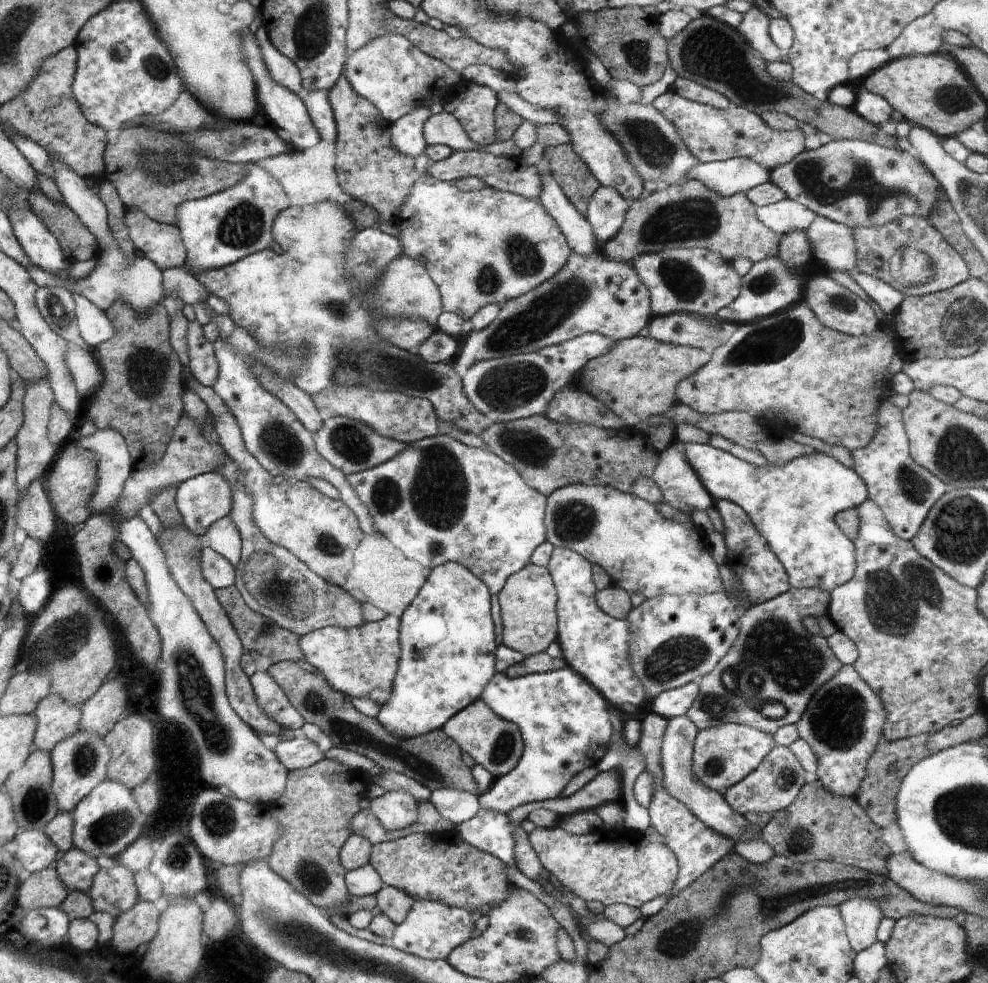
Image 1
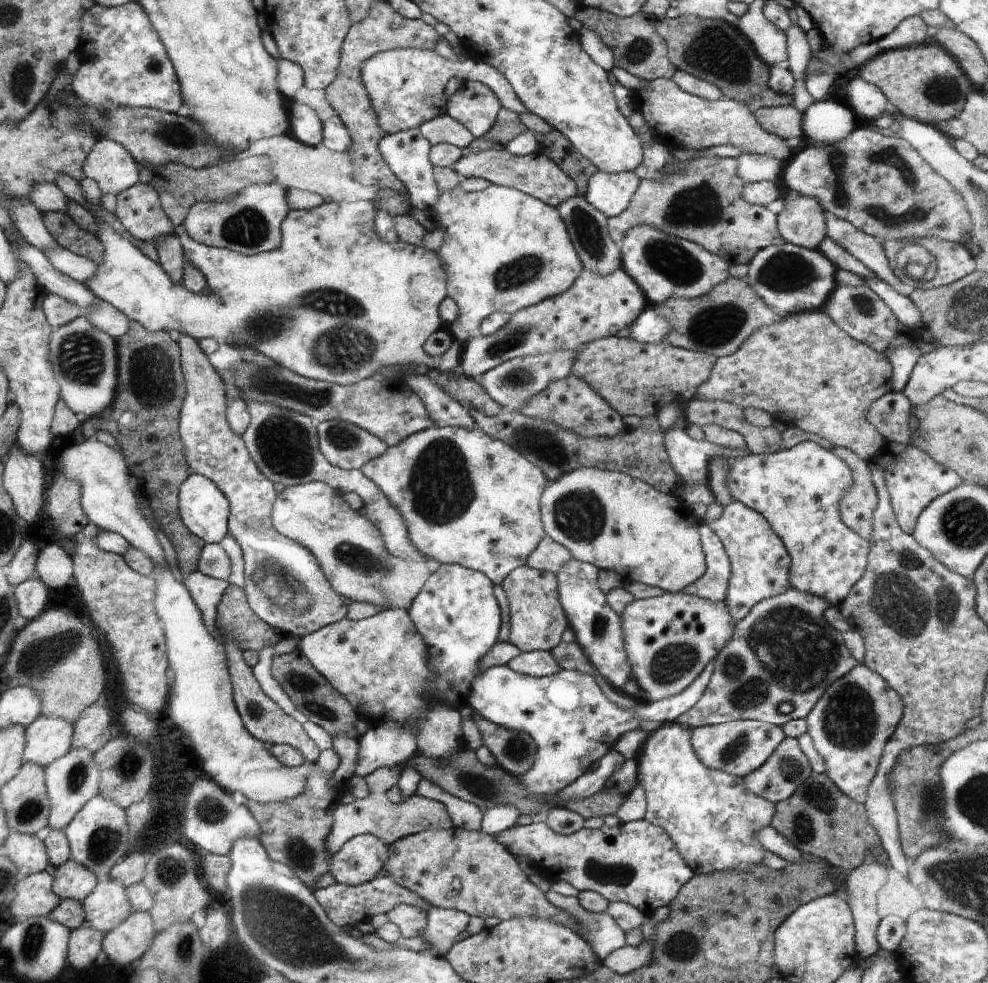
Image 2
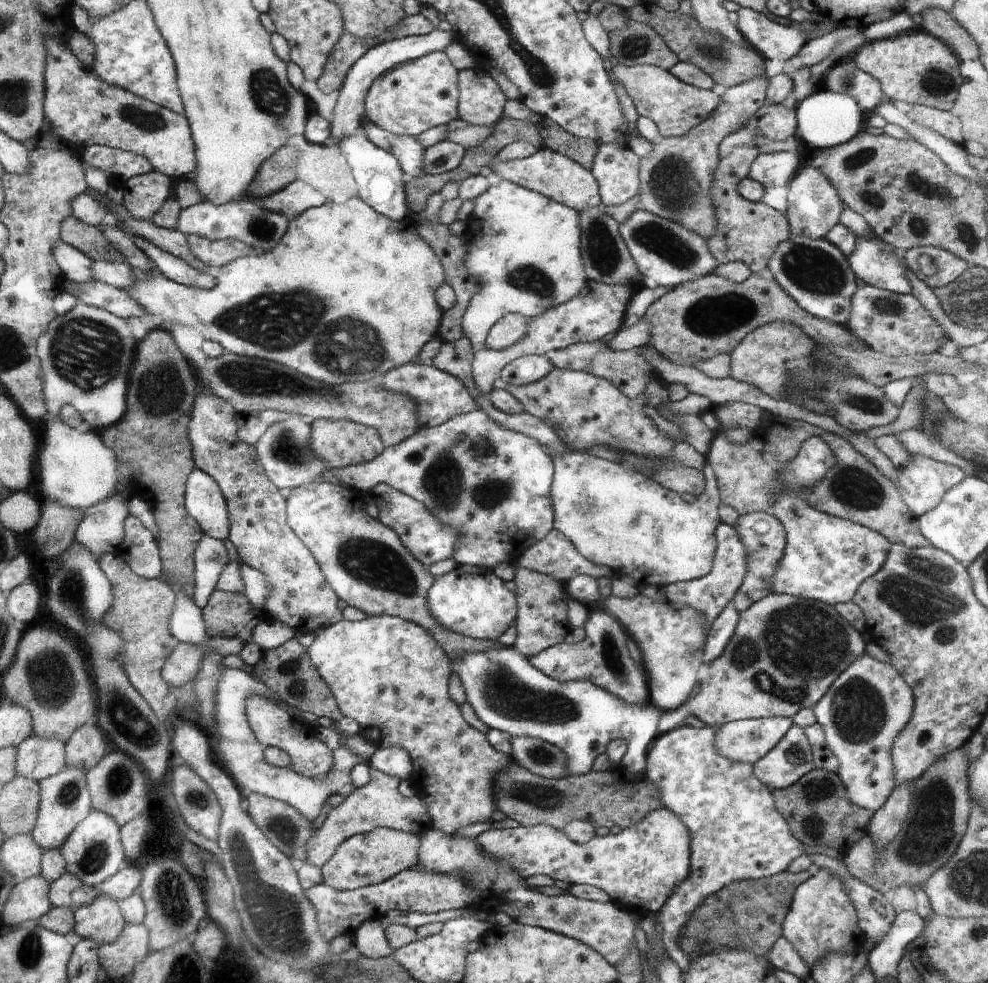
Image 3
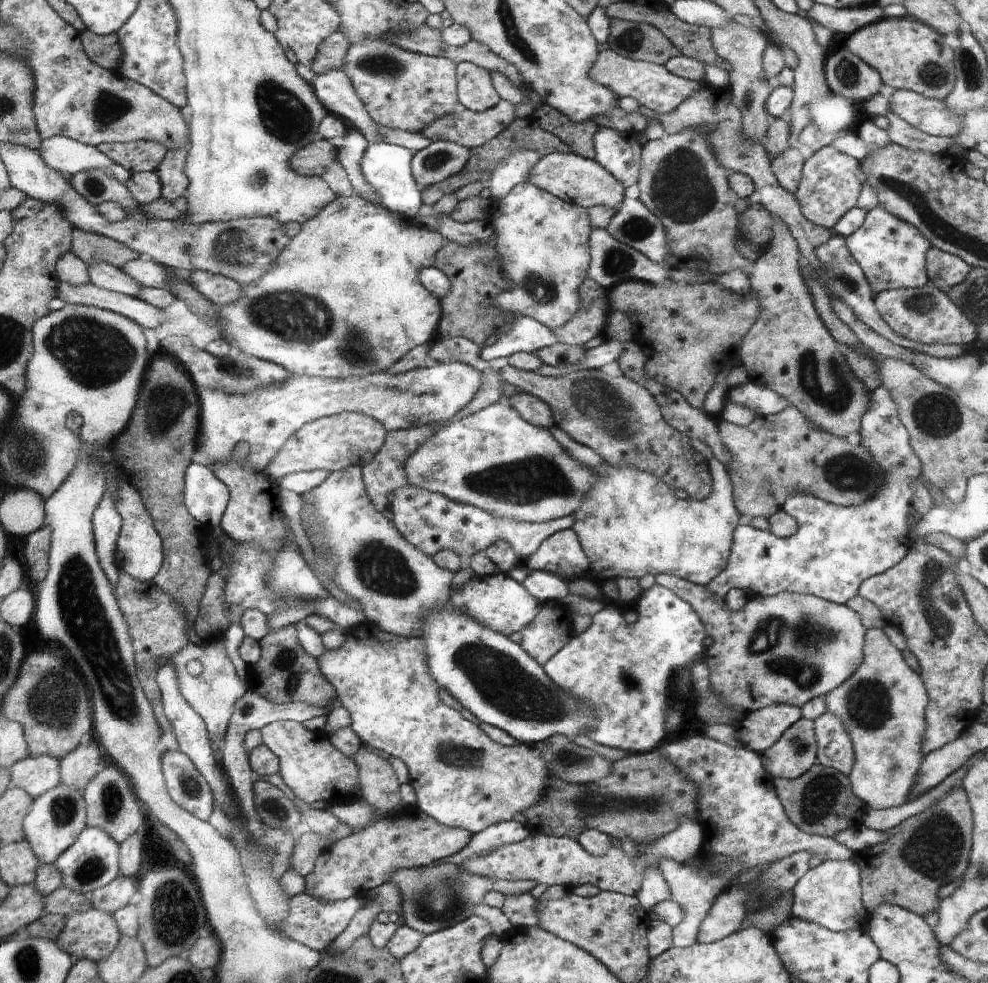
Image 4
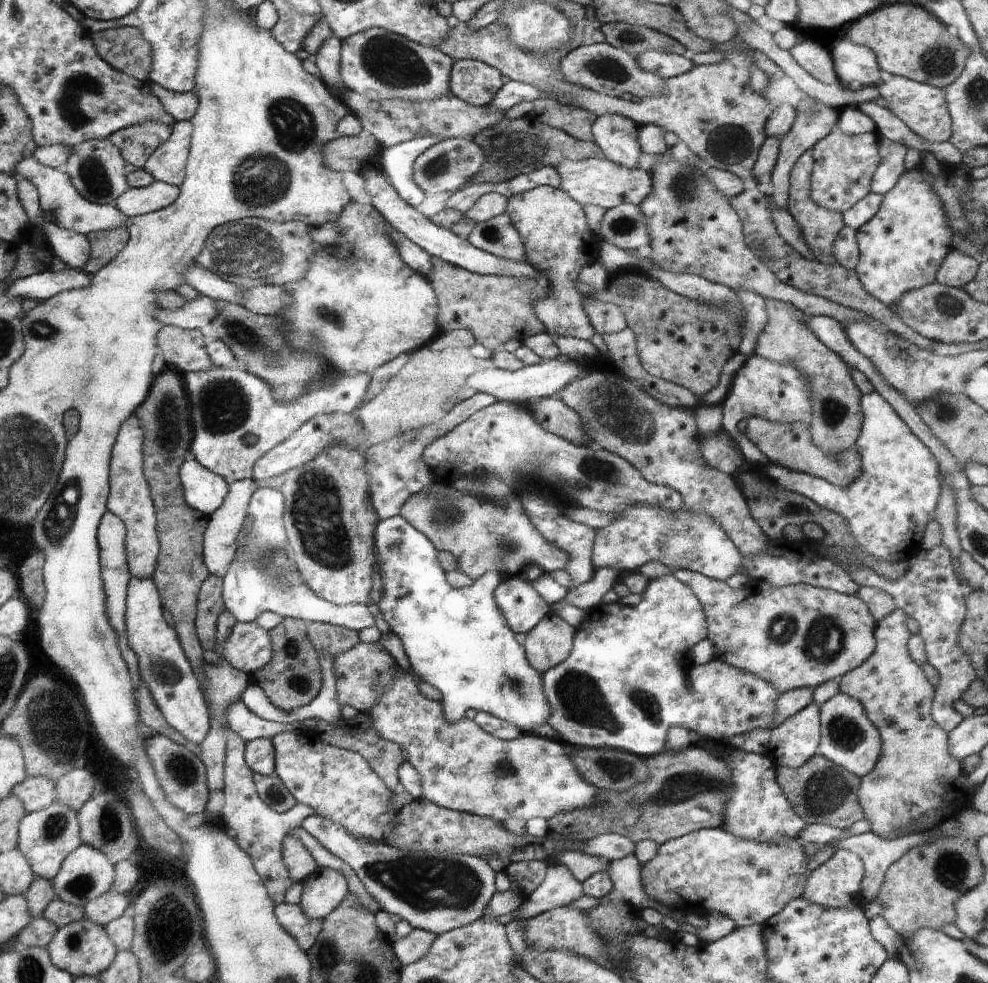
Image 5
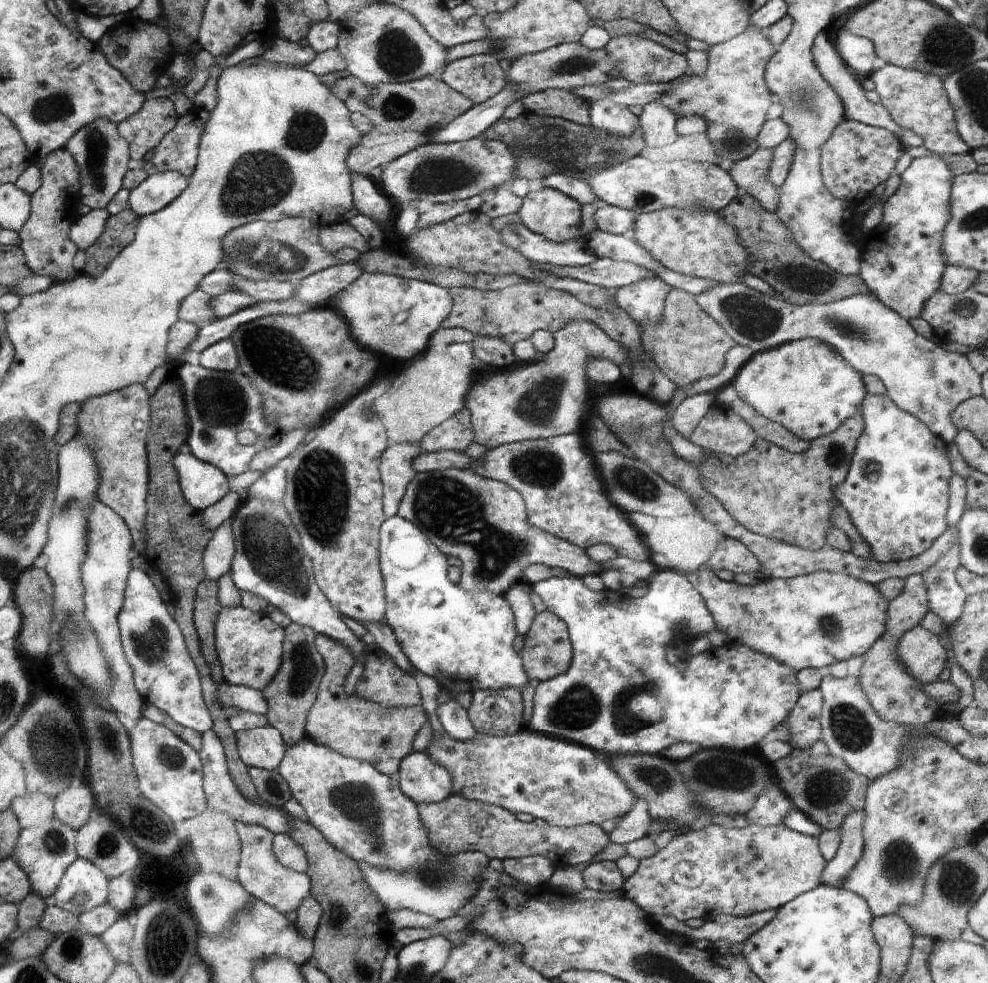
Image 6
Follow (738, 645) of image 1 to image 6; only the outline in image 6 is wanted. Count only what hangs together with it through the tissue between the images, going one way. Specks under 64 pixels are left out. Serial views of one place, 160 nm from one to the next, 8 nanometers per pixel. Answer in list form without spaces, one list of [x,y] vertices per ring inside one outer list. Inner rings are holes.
[[[696,569],[685,574],[688,582],[702,595],[715,628],[728,634],[732,642],[763,652],[796,672],[805,668],[823,670],[835,662],[864,654],[884,634],[887,623],[887,598],[876,585],[853,576],[816,571],[789,579],[761,579],[753,585],[741,585],[719,579],[710,569]]]

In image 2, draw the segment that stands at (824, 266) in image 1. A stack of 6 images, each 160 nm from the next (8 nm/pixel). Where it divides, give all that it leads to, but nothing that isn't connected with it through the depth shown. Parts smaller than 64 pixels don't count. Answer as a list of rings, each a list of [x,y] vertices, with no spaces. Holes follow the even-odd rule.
[[[826,213],[825,219],[828,238],[838,242],[844,250],[854,255],[876,276],[892,285],[898,293],[904,296],[911,295],[914,291],[913,286],[902,282],[894,274],[880,239],[858,230],[848,220],[838,218],[830,213]]]

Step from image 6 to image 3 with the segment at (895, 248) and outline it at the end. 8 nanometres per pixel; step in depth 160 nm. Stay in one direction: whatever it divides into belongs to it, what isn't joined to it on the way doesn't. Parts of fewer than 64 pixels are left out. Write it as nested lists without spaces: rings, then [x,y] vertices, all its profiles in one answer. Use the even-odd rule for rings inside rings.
[[[872,231],[868,236],[858,236],[856,248],[847,260],[854,275],[866,285],[902,296],[912,292],[903,254]]]

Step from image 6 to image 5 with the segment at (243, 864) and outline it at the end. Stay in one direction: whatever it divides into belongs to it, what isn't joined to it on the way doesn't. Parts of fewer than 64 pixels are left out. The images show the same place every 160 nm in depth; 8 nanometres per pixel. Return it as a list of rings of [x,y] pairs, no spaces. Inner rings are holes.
[[[230,730],[227,736],[227,747],[223,770],[223,827],[232,828],[236,832],[235,841],[246,854],[253,860],[254,868],[260,875],[269,894],[276,905],[284,903],[286,889],[292,884],[293,879],[285,865],[282,845],[289,830],[297,827],[306,818],[315,812],[302,803],[296,803],[292,809],[285,813],[278,813],[266,804],[257,793],[255,774],[245,761],[245,739]]]

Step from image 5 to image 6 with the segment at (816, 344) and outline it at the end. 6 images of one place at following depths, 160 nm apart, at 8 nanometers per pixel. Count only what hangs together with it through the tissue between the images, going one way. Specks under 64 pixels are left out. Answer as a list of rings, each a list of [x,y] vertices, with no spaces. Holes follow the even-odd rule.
[[[859,409],[853,417],[842,421],[842,424],[830,434],[809,441],[810,446],[804,452],[781,453],[779,446],[758,437],[757,442],[743,455],[731,457],[706,451],[704,464],[696,466],[701,470],[706,490],[718,497],[730,516],[750,532],[789,545],[818,550],[828,546],[827,534],[834,528],[833,514],[837,504],[841,507],[834,489],[845,481],[853,452],[864,427],[862,410]]]

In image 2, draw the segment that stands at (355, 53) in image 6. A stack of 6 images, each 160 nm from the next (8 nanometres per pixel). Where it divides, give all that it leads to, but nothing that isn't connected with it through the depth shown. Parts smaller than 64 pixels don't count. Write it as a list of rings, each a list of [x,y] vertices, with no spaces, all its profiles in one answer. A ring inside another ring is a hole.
[[[399,48],[376,53],[361,65],[360,72],[364,88],[384,134],[418,129],[421,124],[446,115],[449,104],[444,95],[446,85],[450,78],[456,77],[463,81],[480,81],[489,86],[501,106],[517,115],[528,111],[510,82],[499,70],[490,66],[490,63],[474,60],[473,57],[454,62],[438,55],[434,50]]]

